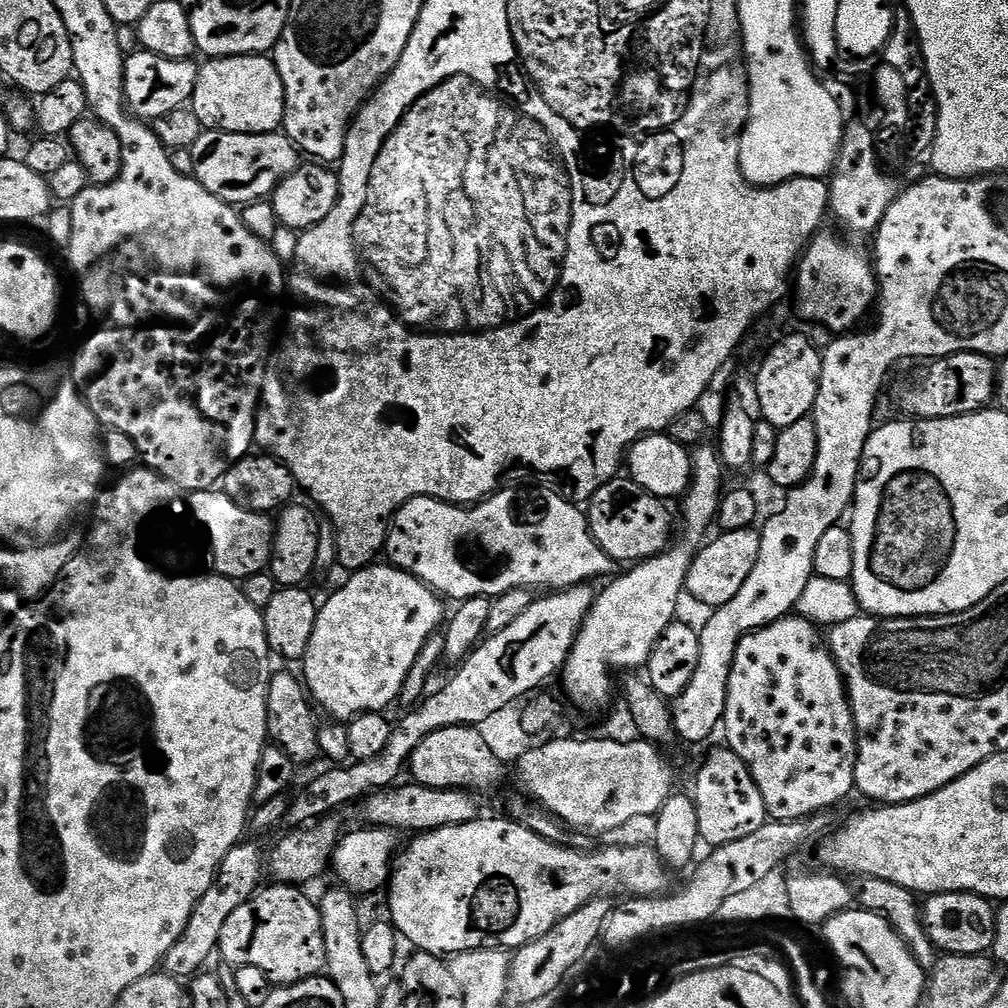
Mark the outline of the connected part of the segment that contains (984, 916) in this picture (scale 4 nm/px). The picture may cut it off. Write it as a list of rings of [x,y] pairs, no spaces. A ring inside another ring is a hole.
[[[937,892],[922,904],[922,923],[928,939],[941,953],[983,956],[993,951],[998,912],[993,901],[975,892]]]

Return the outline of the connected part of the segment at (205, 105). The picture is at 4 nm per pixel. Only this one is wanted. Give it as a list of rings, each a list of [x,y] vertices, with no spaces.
[[[264,54],[254,56],[221,56],[199,65],[198,82],[194,86],[190,106],[198,114],[198,122],[213,132],[237,132],[238,134],[262,134],[275,132],[284,123],[284,87],[276,69],[275,59]]]

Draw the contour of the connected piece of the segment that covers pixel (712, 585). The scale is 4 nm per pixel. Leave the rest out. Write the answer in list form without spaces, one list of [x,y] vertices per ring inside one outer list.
[[[755,527],[733,532],[721,531],[719,535],[717,540],[709,539],[697,551],[688,571],[687,595],[705,604],[708,610],[721,608],[736,597],[738,590],[742,590],[742,582],[750,578],[750,570],[754,570],[760,553],[760,532]]]

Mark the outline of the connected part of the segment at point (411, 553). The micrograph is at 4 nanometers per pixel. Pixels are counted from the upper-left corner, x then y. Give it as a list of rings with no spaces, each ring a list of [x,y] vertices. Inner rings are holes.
[[[504,486],[487,500],[471,506],[448,504],[432,496],[414,498],[401,506],[392,517],[386,545],[387,563],[410,573],[433,592],[455,602],[475,596],[505,596],[515,588],[561,590],[595,581],[595,576],[611,577],[617,571],[617,561],[611,560],[606,550],[598,546],[588,527],[587,515],[581,509],[579,512],[576,509],[579,507],[555,487],[548,487],[539,492],[536,488],[512,489]]]

